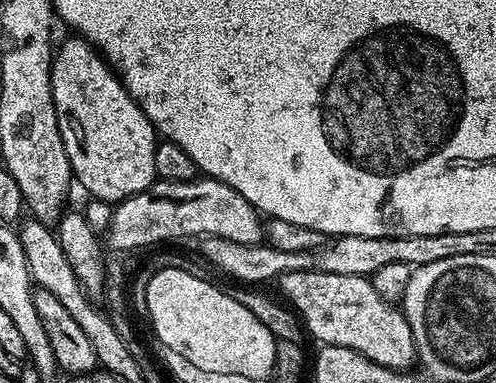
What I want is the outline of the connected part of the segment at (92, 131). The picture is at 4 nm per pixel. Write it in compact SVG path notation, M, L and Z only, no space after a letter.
M79 35L68 36L72 37L66 38L61 45L59 42L52 59L52 94L54 95L54 103L56 104L56 114L58 115L58 127L62 135L62 143L66 147L66 155L72 164L72 175L78 182L79 188L81 185L89 193L87 195L89 198L109 203L119 203L126 200L127 197L133 197L142 191L146 191L157 180L156 168L154 167L154 151L158 144L158 134L156 128L150 123L150 119L138 107L135 99L126 91L124 82L117 77L116 70L109 64L104 54L96 46L91 45L89 41L84 40L83 37Z

